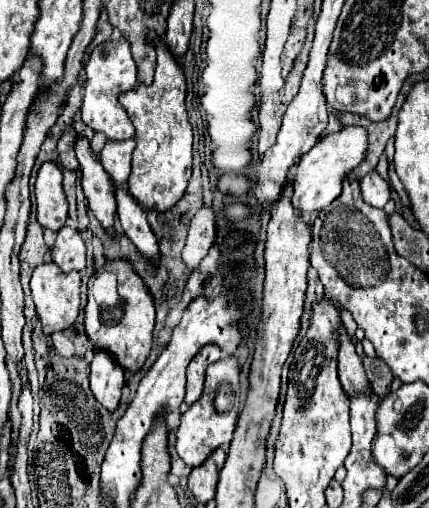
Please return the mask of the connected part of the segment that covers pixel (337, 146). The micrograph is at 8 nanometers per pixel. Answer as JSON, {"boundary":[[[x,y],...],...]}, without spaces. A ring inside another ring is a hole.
{"boundary":[[[348,126],[342,128],[336,134],[328,134],[324,138],[320,138],[310,152],[306,152],[294,172],[294,194],[292,194],[292,206],[296,214],[312,214],[318,210],[324,210],[328,204],[332,204],[332,200],[336,200],[336,196],[340,196],[340,180],[344,180],[344,176],[348,176],[352,172],[352,168],[356,168],[366,154],[368,148],[368,134],[362,126]]]}

